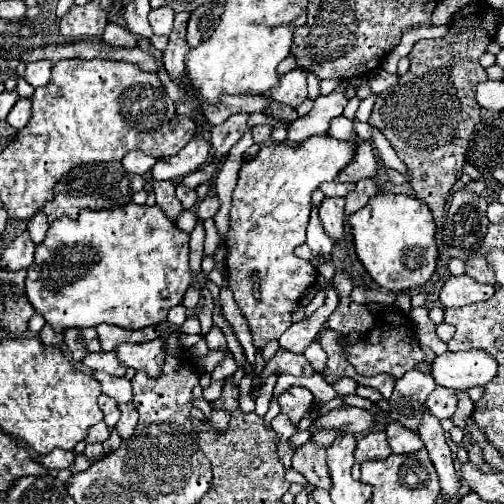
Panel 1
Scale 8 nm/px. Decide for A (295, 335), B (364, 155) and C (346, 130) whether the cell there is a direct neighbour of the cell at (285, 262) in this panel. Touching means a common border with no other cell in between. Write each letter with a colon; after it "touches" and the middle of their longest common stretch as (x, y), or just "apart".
A: touches (285, 330)
B: touches (349, 162)
C: touches (340, 139)

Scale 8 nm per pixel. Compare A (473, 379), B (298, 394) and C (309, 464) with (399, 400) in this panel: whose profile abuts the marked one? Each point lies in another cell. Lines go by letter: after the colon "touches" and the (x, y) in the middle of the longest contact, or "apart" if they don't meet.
A: touches (433, 379)
B: apart
C: apart

